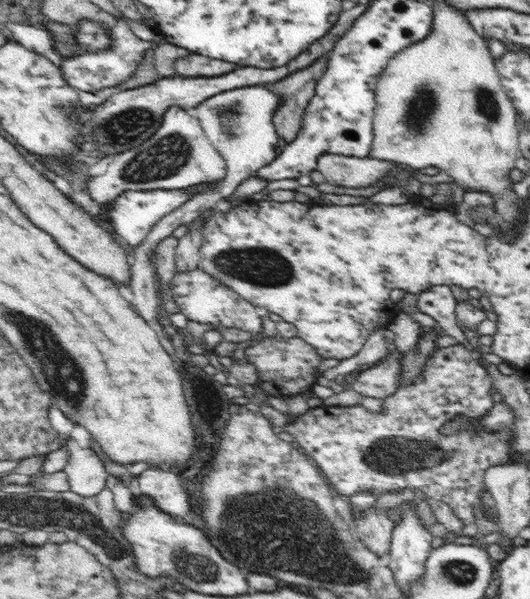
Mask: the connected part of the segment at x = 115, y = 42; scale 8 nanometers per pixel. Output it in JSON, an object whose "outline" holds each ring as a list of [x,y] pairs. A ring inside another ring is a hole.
{"outline":[[[125,16],[115,18],[115,25],[110,29],[110,38],[112,46],[104,50],[96,52],[87,51],[86,54],[80,56],[67,57],[63,59],[60,67],[64,81],[67,81],[72,88],[81,91],[101,91],[106,87],[115,87],[125,82],[135,74],[138,65],[143,61],[143,56],[147,49],[158,46],[161,43],[153,43],[152,41],[143,41],[139,39],[128,26],[129,19]]]}

